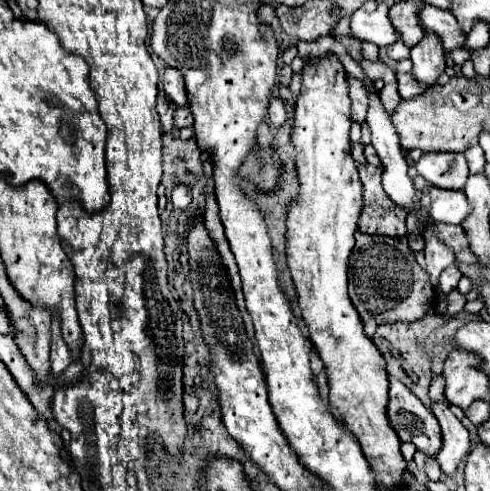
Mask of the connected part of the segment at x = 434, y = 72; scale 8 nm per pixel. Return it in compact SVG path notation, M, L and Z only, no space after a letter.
M425 33L417 47L411 47L413 75L423 83L437 83L439 75L445 71L445 51L437 35Z

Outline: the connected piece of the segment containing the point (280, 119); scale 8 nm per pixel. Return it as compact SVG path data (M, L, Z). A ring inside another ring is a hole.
M273 97L271 105L269 105L269 121L271 125L283 125L287 121L287 109L281 97Z

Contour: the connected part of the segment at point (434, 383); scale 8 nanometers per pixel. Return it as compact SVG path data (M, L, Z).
M435 375L435 377L431 379L431 385L429 385L429 397L431 397L433 401L437 401L437 397L443 395L443 387L445 387L445 379L443 379L441 375Z

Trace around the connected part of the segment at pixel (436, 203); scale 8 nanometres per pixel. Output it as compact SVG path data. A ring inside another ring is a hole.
M433 187L429 195L433 199L429 215L435 223L461 223L465 215L469 215L469 201L463 191L441 191L439 187Z

